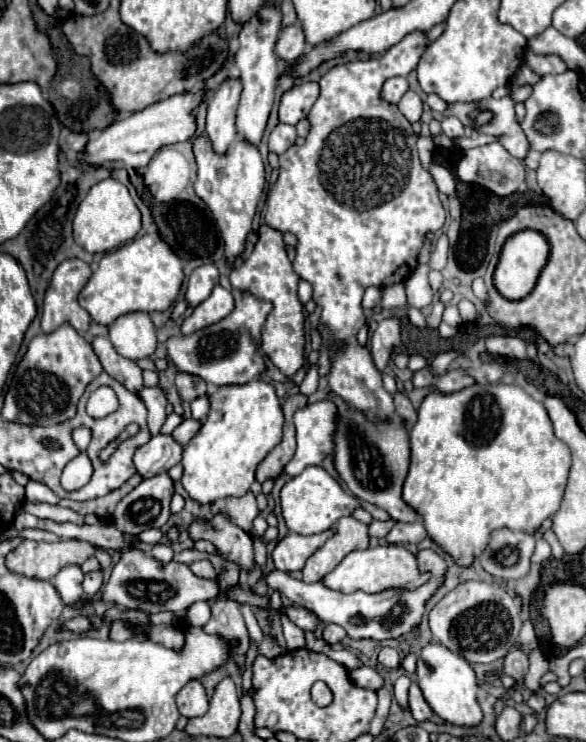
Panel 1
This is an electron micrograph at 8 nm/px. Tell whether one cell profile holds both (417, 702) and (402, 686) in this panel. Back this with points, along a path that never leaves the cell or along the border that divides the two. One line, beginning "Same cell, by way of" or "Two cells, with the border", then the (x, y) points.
Two cells, with the border (410, 712), (408, 698), (409, 689), (412, 685), (413, 680)

